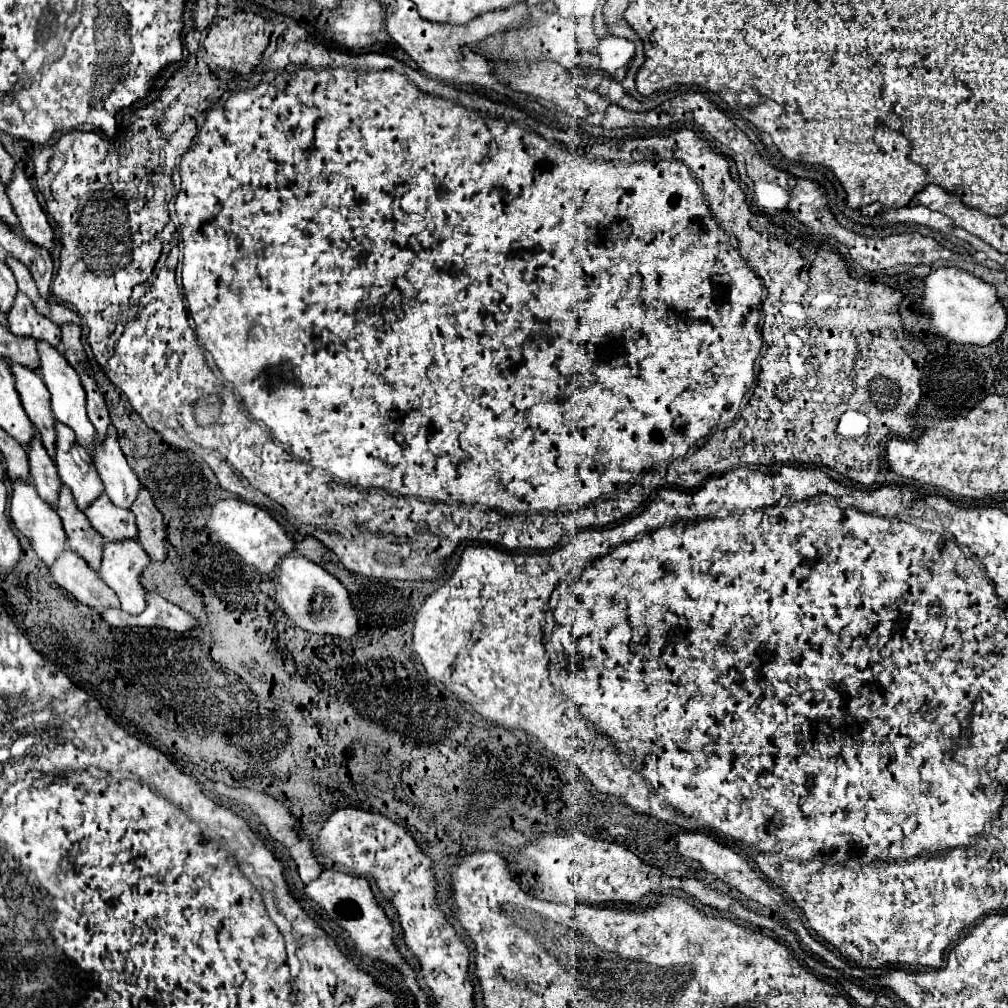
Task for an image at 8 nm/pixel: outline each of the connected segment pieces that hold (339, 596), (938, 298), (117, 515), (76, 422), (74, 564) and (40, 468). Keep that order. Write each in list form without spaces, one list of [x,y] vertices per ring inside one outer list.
[[[303,556],[283,558],[275,584],[275,602],[295,624],[299,624],[307,632],[331,634],[341,638],[349,638],[357,632],[357,616],[351,608],[349,594],[343,584],[319,564]]]
[[[939,268],[925,278],[925,292],[919,304],[919,314],[929,318],[929,330],[937,338],[945,338],[957,344],[987,346],[1001,336],[1007,324],[1007,312],[997,300],[995,288],[959,268]]]
[[[101,494],[97,500],[93,500],[87,510],[83,510],[91,526],[103,534],[107,540],[121,540],[121,538],[137,538],[137,526],[135,516],[131,510],[123,510],[115,504],[111,504],[107,494]]]
[[[37,340],[37,352],[39,352],[39,374],[51,394],[51,410],[53,410],[53,416],[67,424],[75,434],[77,434],[77,440],[81,446],[85,446],[87,450],[91,450],[93,446],[93,440],[95,440],[95,428],[93,424],[89,422],[87,418],[87,412],[85,412],[85,390],[81,386],[81,380],[79,380],[79,374],[69,366],[69,362],[65,360],[65,356],[49,346],[49,344],[43,344],[43,340]]]
[[[63,550],[49,572],[61,588],[73,594],[79,602],[93,606],[95,610],[103,610],[105,606],[119,606],[115,592],[79,554],[71,550]]]
[[[35,432],[31,442],[25,446],[25,450],[29,456],[29,478],[31,478],[31,482],[35,484],[39,496],[55,508],[61,480],[57,476],[57,468],[55,468],[51,456],[45,452],[45,448],[39,440],[39,432]]]

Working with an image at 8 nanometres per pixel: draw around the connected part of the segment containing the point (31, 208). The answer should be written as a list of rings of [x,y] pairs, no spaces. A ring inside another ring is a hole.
[[[21,166],[13,168],[11,184],[7,184],[7,196],[13,204],[15,214],[19,216],[23,236],[27,240],[35,242],[37,246],[53,250],[53,228],[49,226],[49,220],[47,220],[45,212],[41,210]]]

